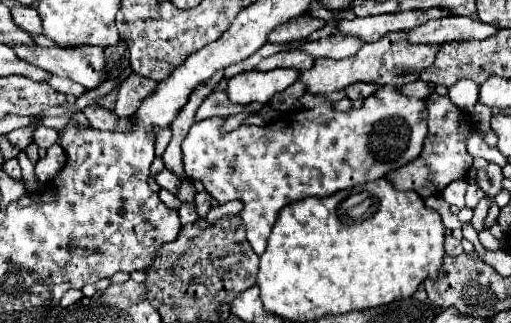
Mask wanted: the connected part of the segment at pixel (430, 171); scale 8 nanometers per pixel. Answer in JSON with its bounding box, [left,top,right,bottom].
[387,93,473,197]

